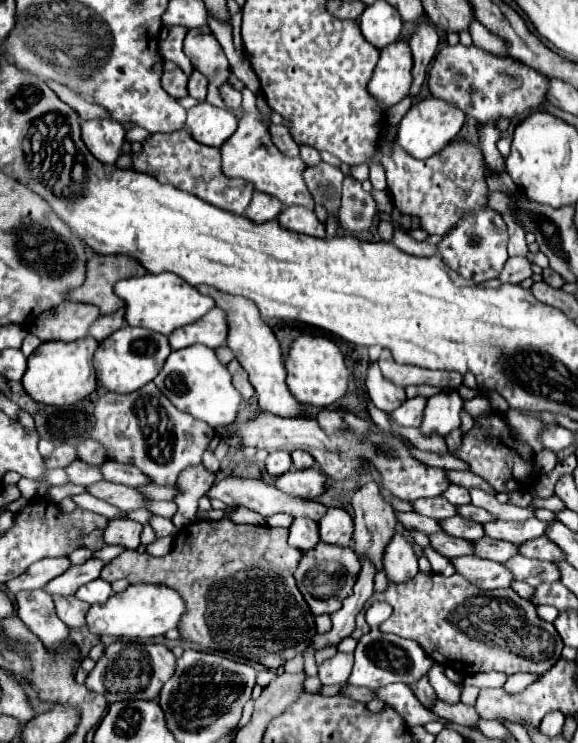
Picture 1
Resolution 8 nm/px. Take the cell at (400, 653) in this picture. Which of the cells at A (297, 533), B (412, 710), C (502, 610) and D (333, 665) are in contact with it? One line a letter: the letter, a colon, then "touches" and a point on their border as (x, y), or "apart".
A: apart
B: touches (391, 683)
C: touches (412, 640)
D: touches (352, 667)

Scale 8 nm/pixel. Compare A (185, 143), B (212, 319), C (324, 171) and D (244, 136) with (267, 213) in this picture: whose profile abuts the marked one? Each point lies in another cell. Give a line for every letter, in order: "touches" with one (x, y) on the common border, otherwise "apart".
A: touches (250, 202)
B: apart
C: apart
D: touches (271, 195)

